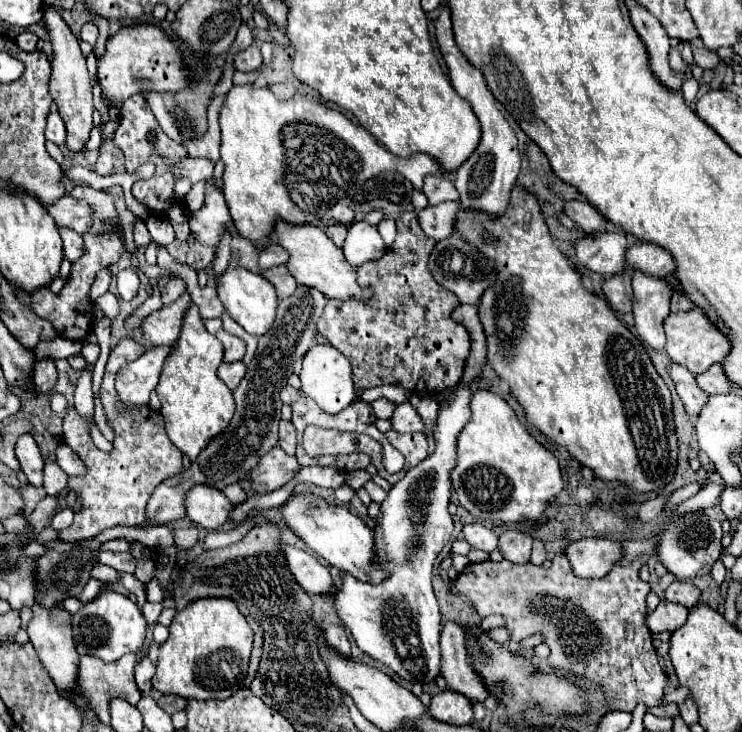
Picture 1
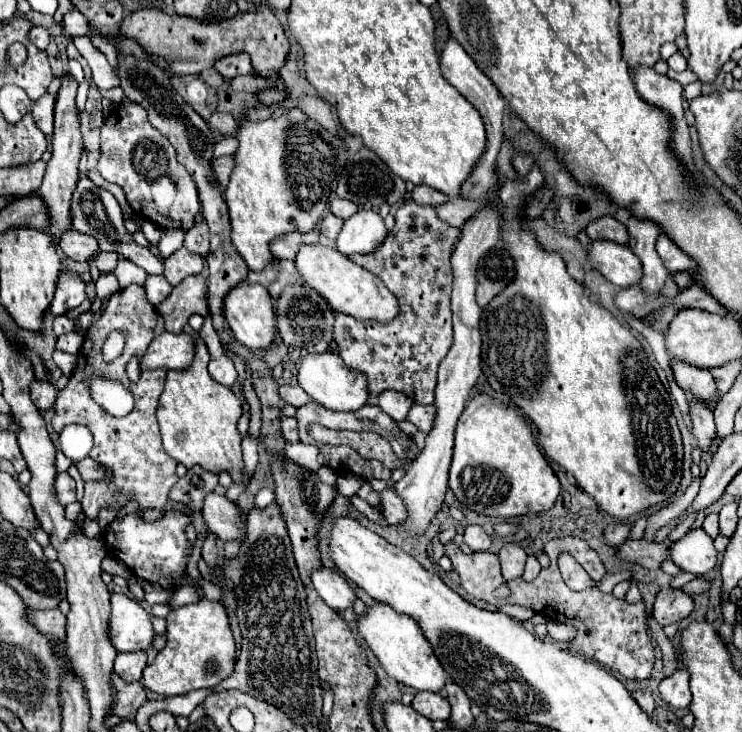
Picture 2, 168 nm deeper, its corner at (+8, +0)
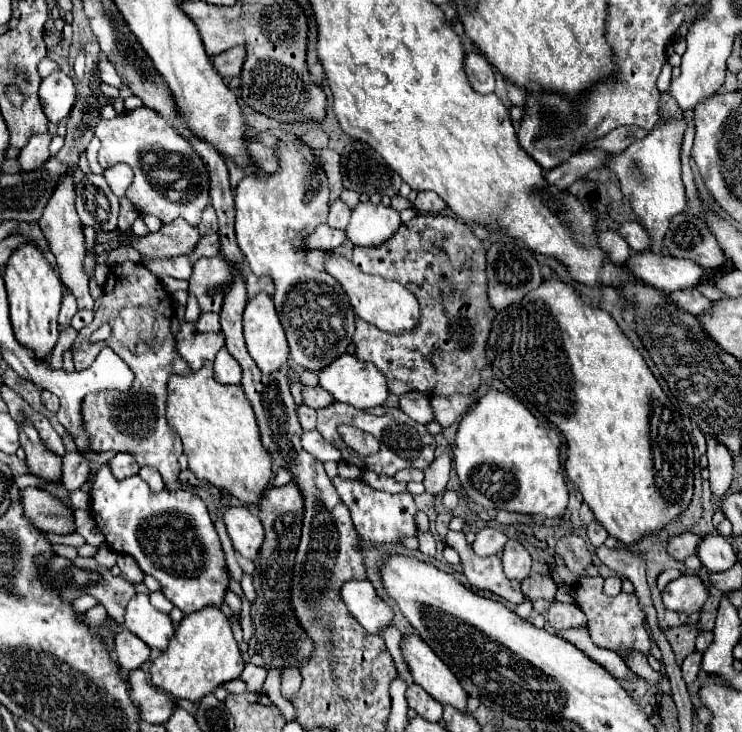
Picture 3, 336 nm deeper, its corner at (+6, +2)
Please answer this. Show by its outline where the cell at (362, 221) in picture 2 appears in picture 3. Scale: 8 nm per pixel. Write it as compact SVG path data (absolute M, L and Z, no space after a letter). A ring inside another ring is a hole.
M361 201L351 215L351 223L347 227L347 237L355 245L377 247L385 243L399 229L401 219L399 213L389 205L373 205L371 201Z

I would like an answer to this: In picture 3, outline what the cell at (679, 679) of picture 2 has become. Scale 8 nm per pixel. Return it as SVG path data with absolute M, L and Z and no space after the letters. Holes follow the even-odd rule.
M695 651L691 653L689 657L685 657L683 665L681 665L681 671L683 671L683 679L687 685L691 685L695 679L697 679L697 673L699 673L699 665L701 665L701 651Z

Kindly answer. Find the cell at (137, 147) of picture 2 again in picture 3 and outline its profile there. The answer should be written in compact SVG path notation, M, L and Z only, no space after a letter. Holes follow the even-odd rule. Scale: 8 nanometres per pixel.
M149 107L117 115L115 119L103 119L95 127L95 135L101 141L99 163L109 169L115 163L127 163L133 169L133 183L127 189L127 197L139 213L159 217L163 223L171 223L183 217L193 227L199 225L201 211L209 203L209 173L207 165L187 145L187 141L175 133L159 113Z

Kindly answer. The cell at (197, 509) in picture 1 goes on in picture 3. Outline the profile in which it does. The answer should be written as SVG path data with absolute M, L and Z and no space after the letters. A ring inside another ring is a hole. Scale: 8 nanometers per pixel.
M237 505L225 513L225 525L227 525L227 533L233 541L233 547L245 559L257 561L263 539L265 539L261 519L253 513L249 513L249 509L245 505Z

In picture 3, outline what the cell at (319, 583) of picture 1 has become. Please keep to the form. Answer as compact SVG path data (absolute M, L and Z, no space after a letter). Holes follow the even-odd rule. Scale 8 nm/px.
M347 581L341 597L351 615L373 635L379 635L393 621L393 609L375 593L369 581Z

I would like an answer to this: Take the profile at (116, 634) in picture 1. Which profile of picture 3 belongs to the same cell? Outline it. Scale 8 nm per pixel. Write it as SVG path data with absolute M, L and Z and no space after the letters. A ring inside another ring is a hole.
M135 595L133 601L129 601L123 625L131 633L137 633L137 637L143 639L151 649L159 651L165 651L175 635L171 617L157 611L149 603L149 595Z

